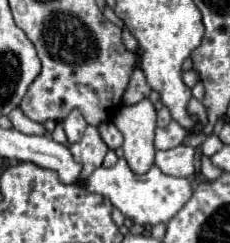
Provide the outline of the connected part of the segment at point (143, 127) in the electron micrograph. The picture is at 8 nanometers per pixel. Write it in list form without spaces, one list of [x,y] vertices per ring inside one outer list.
[[[149,99],[121,107],[121,111],[115,115],[113,123],[125,137],[123,141],[125,159],[135,173],[145,173],[153,165],[155,117],[157,113]]]

